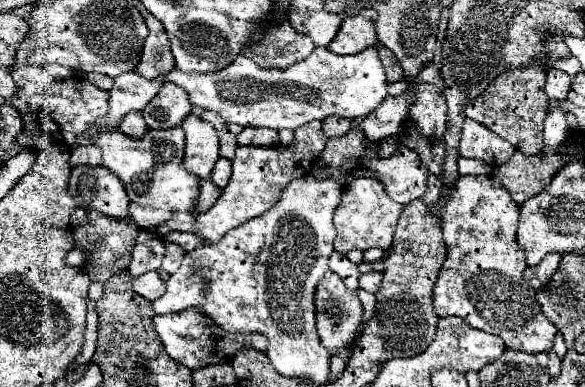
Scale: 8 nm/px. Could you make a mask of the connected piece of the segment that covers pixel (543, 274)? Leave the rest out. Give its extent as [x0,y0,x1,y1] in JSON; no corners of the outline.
[524,255,560,289]

